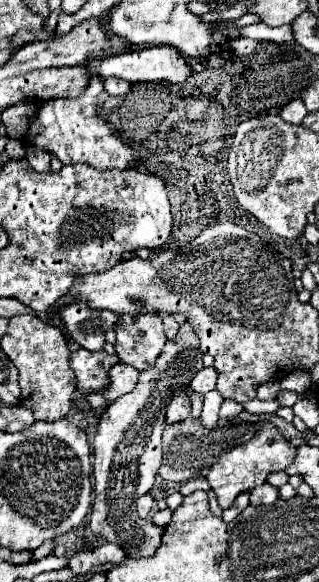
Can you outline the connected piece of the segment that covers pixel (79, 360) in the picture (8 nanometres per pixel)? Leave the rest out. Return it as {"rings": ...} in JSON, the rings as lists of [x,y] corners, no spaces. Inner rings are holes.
{"rings":[[[76,350],[72,352],[70,366],[76,374],[76,384],[82,394],[100,392],[108,386],[108,370],[118,362],[116,354],[90,352],[90,350]]]}

